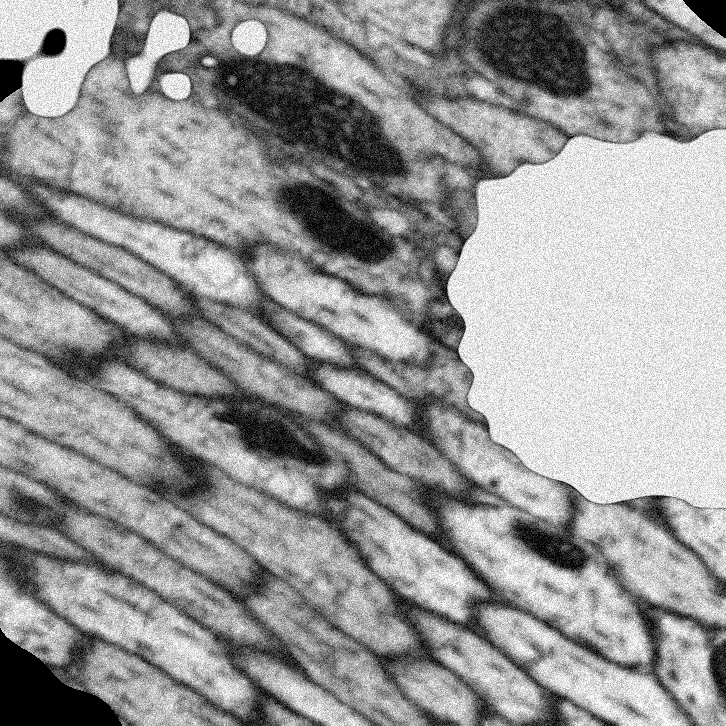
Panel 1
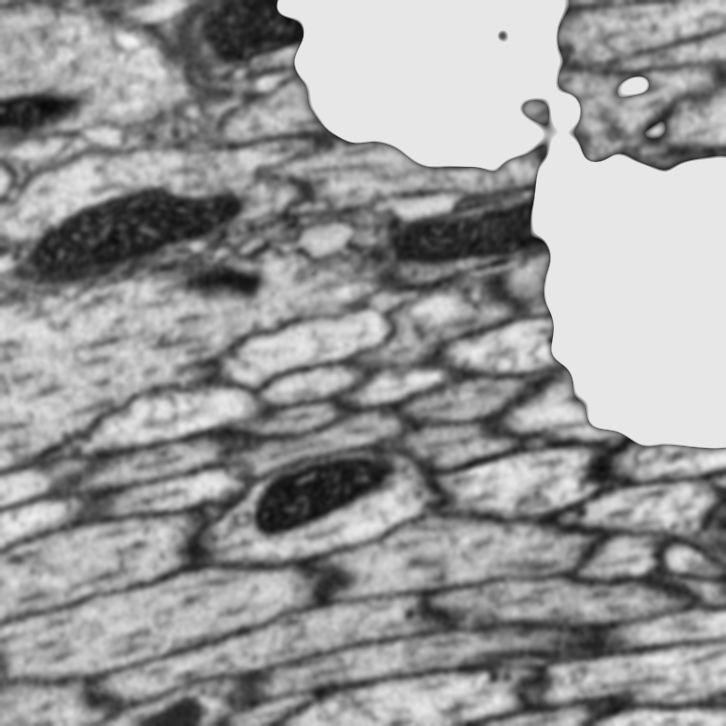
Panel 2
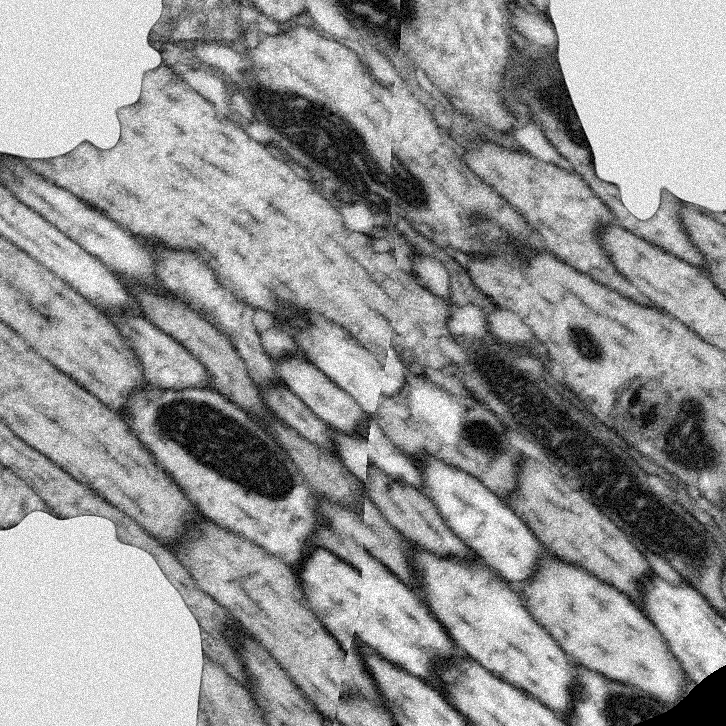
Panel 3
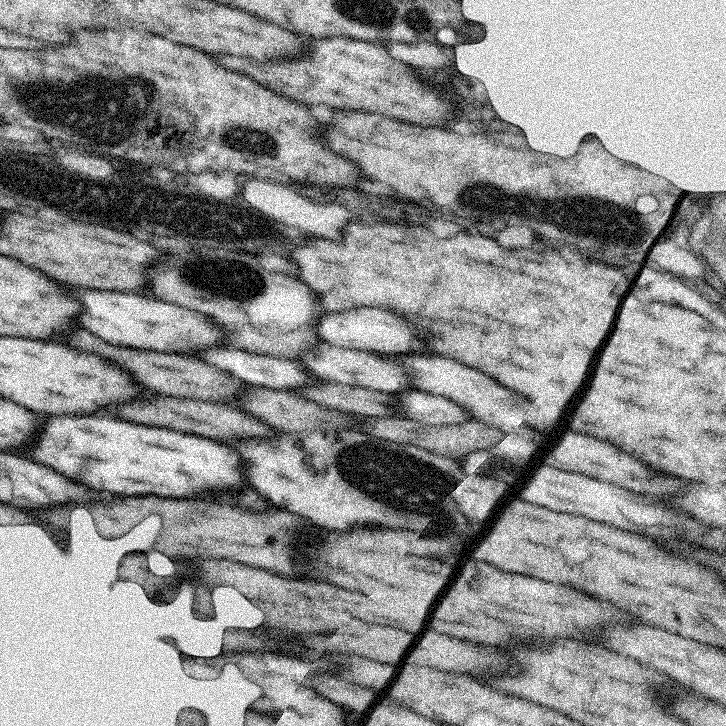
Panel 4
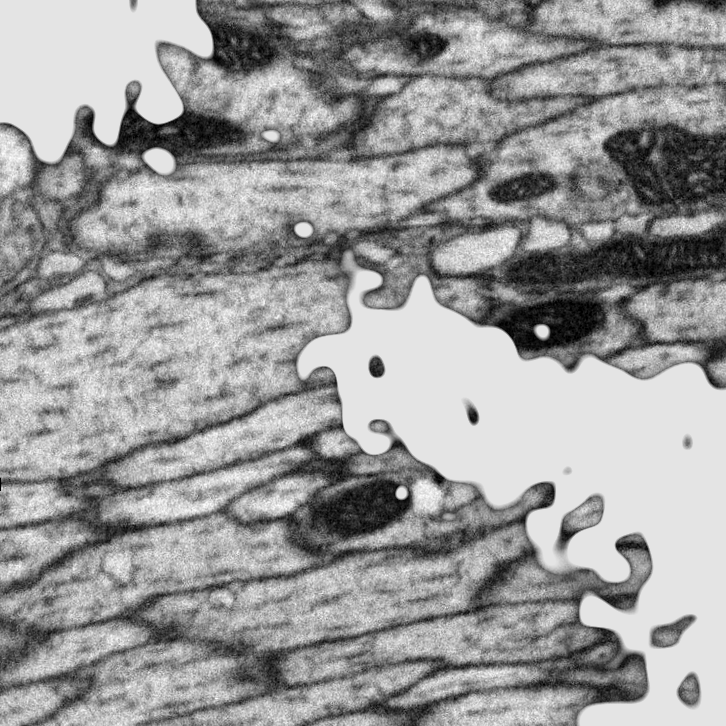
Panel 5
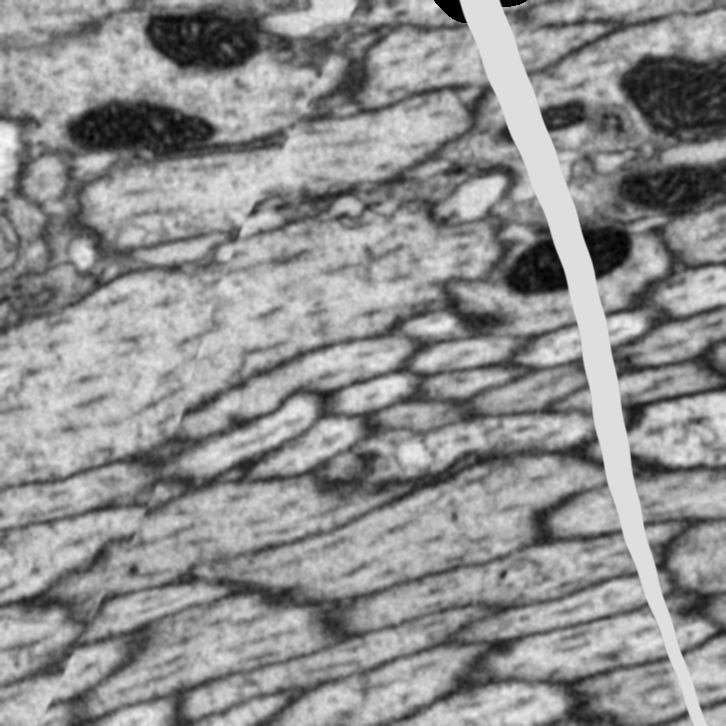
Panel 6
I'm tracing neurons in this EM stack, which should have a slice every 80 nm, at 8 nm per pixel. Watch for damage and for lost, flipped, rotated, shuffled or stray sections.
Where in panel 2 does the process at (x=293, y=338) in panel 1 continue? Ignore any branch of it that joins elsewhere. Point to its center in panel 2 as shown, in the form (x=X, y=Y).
(x=314, y=385)

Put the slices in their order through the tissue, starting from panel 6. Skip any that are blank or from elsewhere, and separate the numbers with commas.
6, 5, 4, 3, 2, 1

